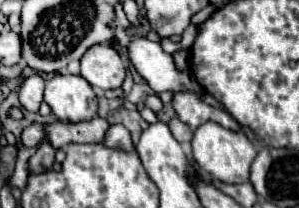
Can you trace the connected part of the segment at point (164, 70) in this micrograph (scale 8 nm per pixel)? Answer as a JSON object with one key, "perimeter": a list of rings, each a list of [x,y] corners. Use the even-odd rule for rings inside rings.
{"perimeter":[[[133,38],[125,42],[125,54],[155,92],[203,92],[189,70],[179,72],[175,68],[173,56],[165,54],[157,42],[151,42],[147,38]]]}

